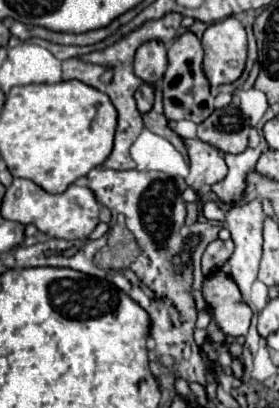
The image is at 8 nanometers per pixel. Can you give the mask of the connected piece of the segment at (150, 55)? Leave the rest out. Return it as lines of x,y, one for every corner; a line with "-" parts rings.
152,40
138,48
134,58
134,72
146,84
158,84
166,70
166,48
162,42

